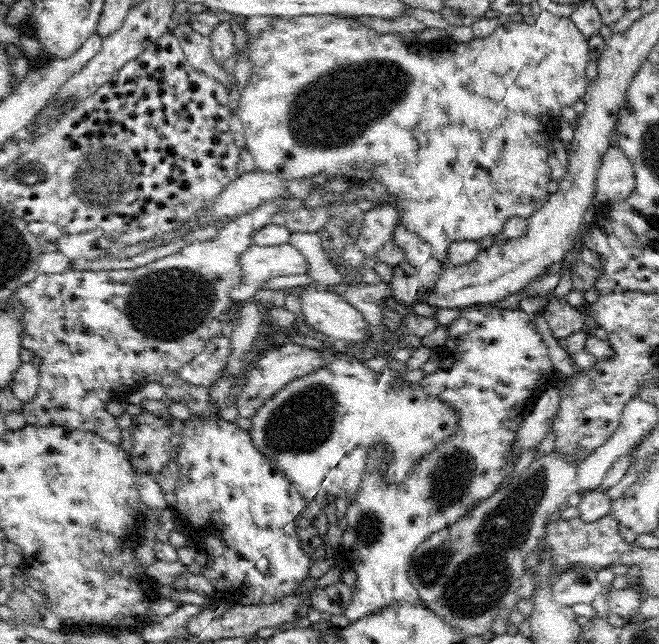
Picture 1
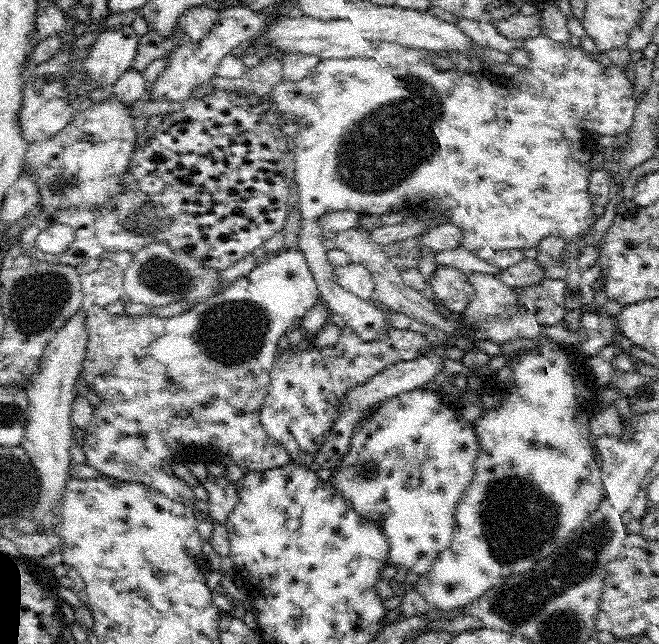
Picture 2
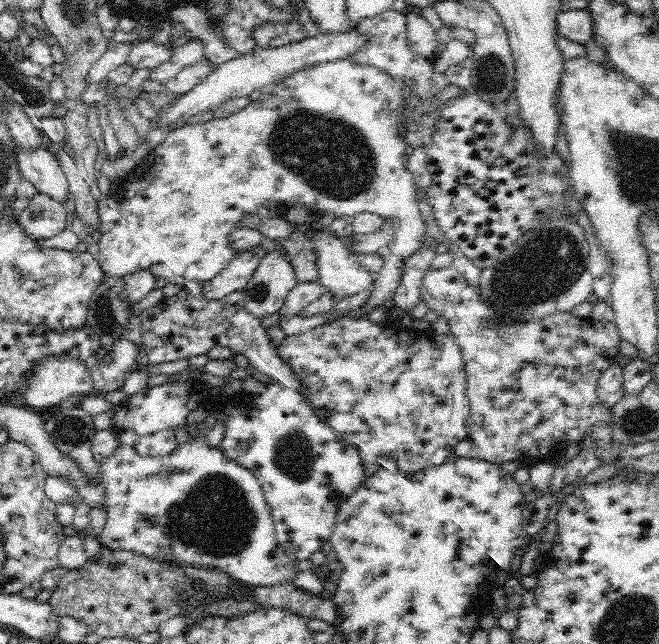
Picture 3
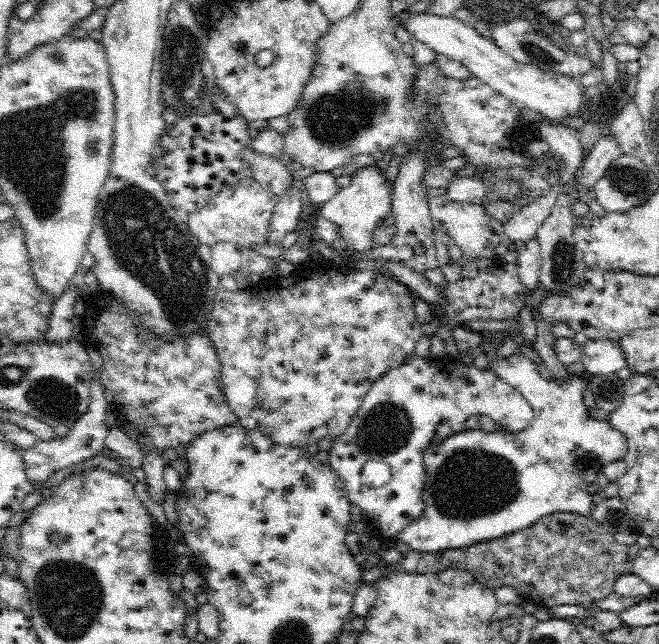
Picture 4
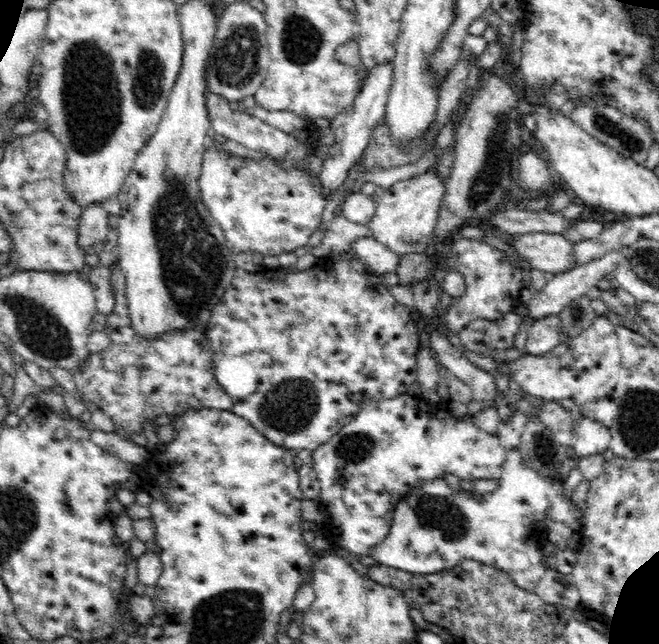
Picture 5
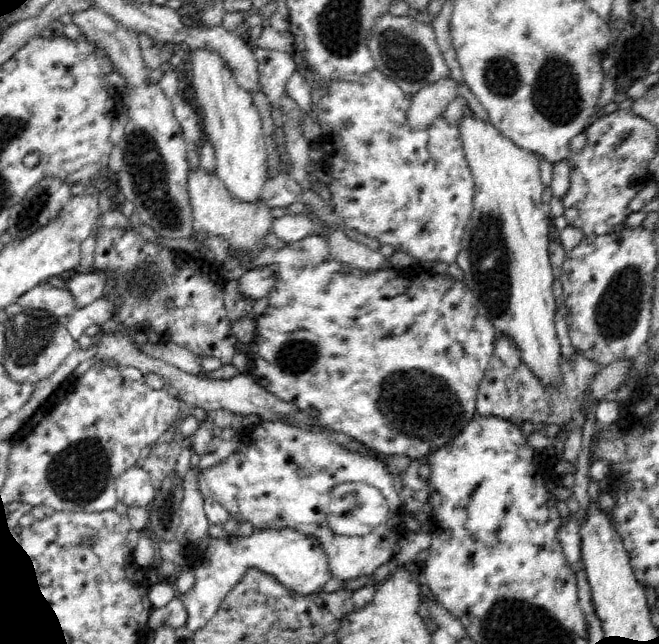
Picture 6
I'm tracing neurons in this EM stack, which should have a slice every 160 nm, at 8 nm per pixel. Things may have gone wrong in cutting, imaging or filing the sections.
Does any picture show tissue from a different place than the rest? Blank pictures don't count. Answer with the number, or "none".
none

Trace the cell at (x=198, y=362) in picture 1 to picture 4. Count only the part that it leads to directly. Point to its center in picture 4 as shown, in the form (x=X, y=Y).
(x=296, y=368)

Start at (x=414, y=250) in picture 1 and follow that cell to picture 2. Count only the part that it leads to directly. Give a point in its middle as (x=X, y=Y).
(x=493, y=311)

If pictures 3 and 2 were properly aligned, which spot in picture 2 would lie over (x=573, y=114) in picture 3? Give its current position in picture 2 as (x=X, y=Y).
(x=135, y=133)

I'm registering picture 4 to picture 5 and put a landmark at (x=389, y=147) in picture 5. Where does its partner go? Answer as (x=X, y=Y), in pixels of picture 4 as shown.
(x=345, y=128)

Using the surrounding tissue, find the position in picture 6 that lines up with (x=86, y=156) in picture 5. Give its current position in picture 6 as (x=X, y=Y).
(x=571, y=134)

